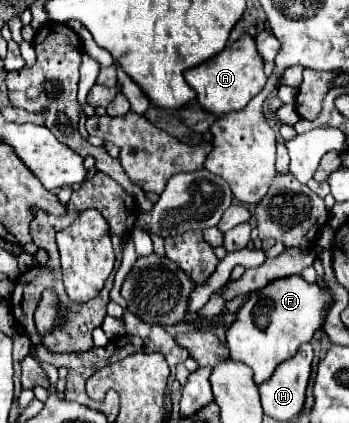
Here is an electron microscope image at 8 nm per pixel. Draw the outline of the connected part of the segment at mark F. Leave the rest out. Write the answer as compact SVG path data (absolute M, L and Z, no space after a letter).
M296 274L268 284L258 294L250 294L248 302L238 310L238 320L226 332L230 358L250 366L254 370L254 382L260 386L282 360L296 354L300 344L312 340L314 332L322 326L328 304L332 304L330 290L320 290L318 284L308 284Z

